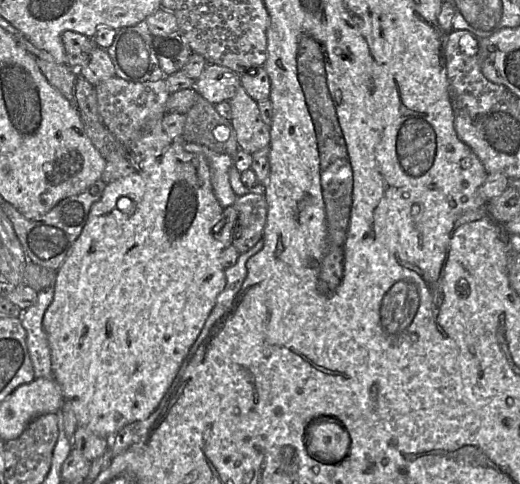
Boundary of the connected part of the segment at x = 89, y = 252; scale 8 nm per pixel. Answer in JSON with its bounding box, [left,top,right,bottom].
[43,138,226,439]

